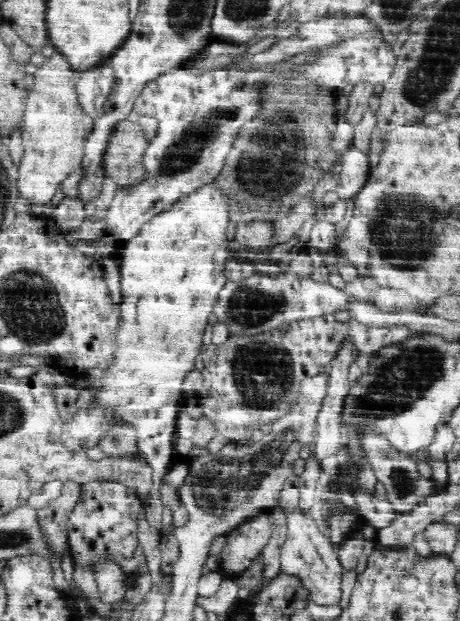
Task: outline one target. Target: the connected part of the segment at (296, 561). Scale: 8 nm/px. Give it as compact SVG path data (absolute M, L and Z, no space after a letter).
M295 510L289 518L288 540L282 547L281 572L296 577L300 585L307 592L310 604L333 605L338 603L338 596L341 592L342 568L339 556L336 554L335 545L328 540L324 533L316 526L316 521L312 517L306 517Z

